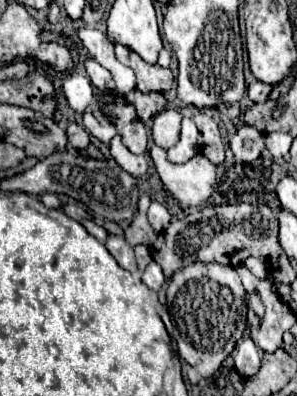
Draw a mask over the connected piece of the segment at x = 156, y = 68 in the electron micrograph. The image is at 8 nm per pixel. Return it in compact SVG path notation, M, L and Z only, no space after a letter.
M115 45L115 55L119 61L127 63L129 67L133 67L137 71L137 89L147 93L147 91L169 91L173 87L173 71L169 67L161 67L161 65L149 65L145 63L135 51L131 51L125 45Z

